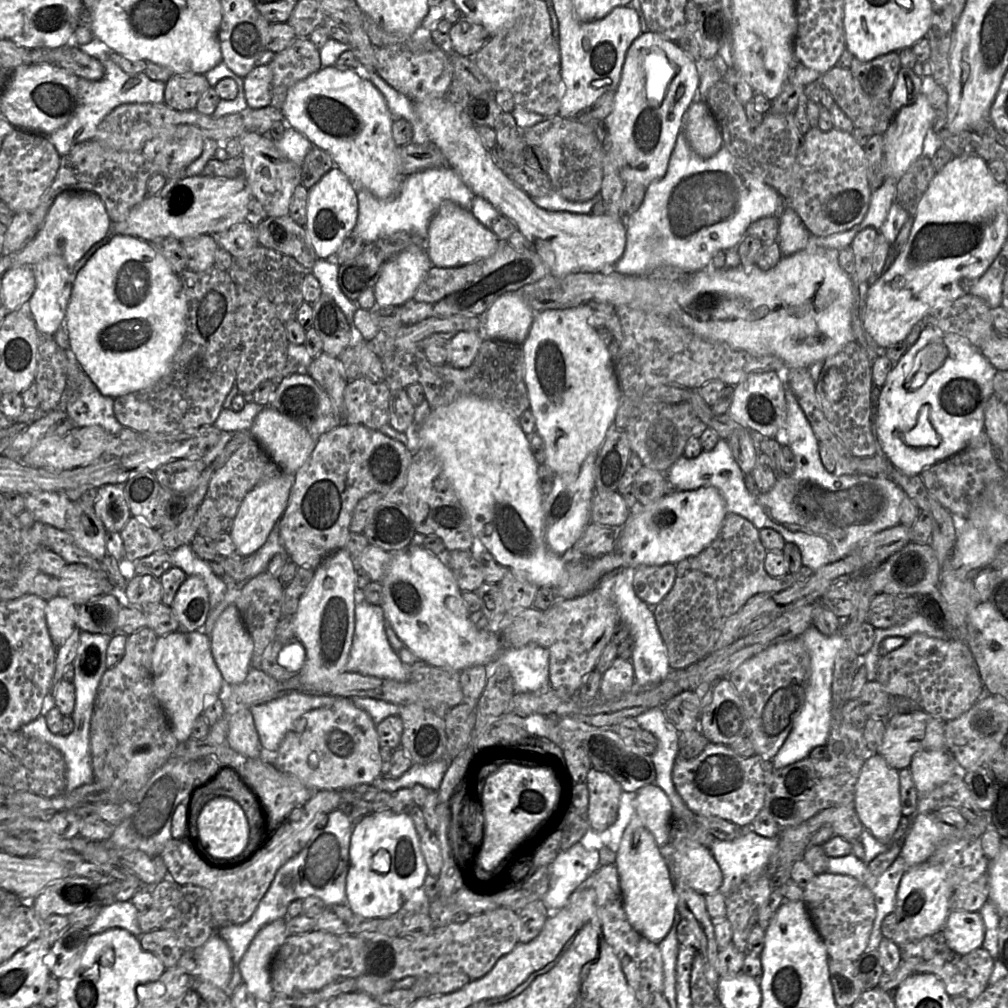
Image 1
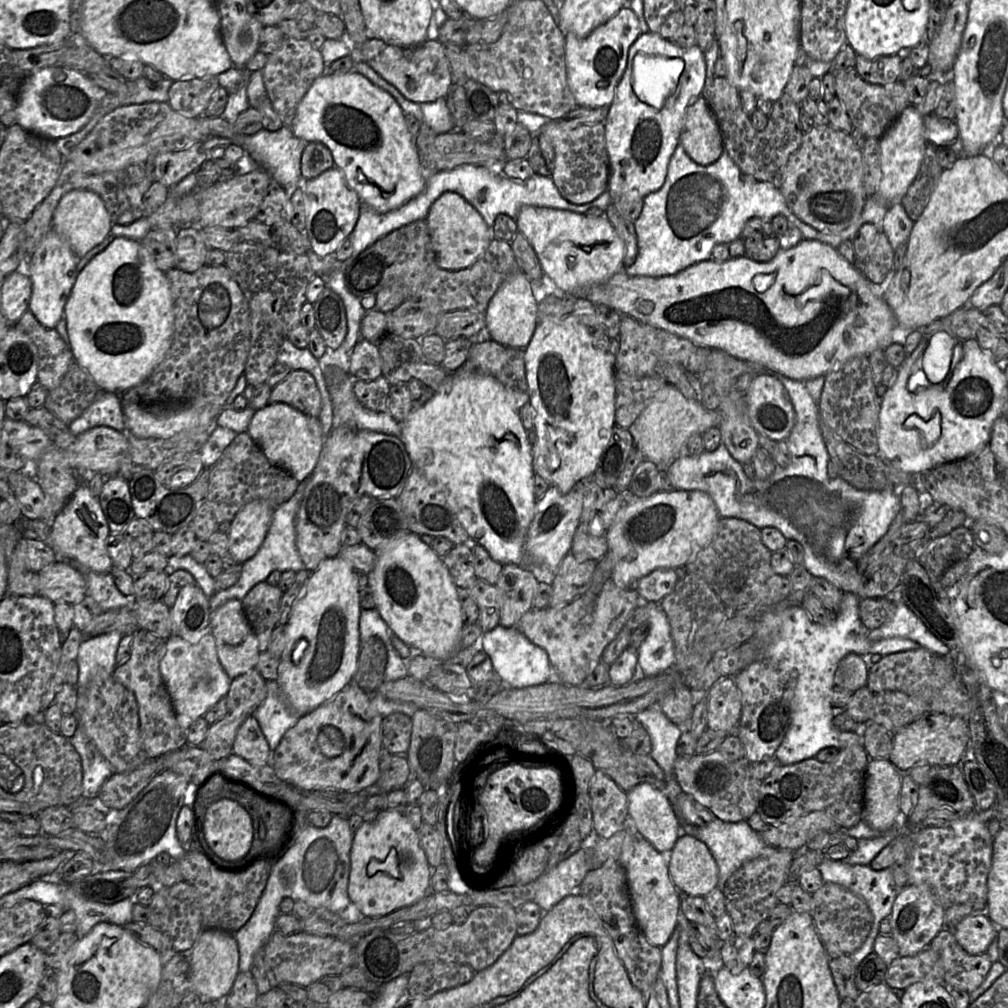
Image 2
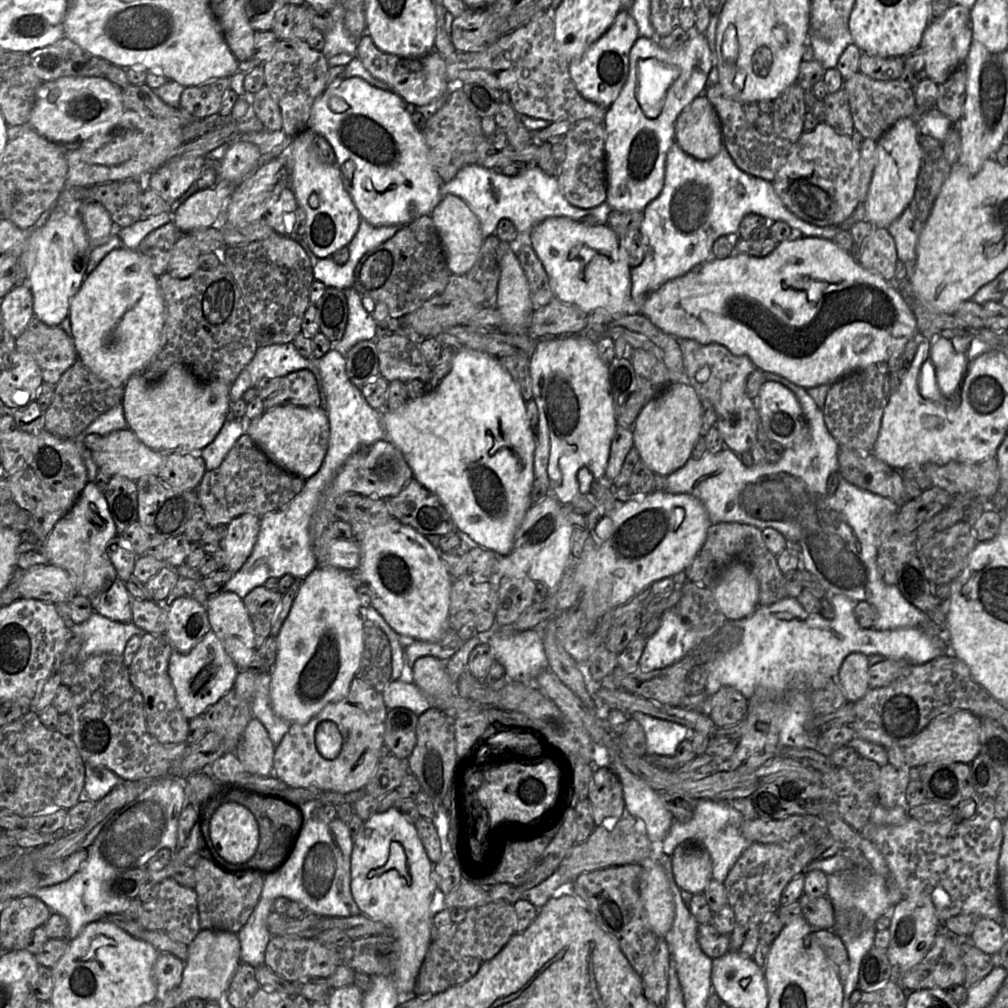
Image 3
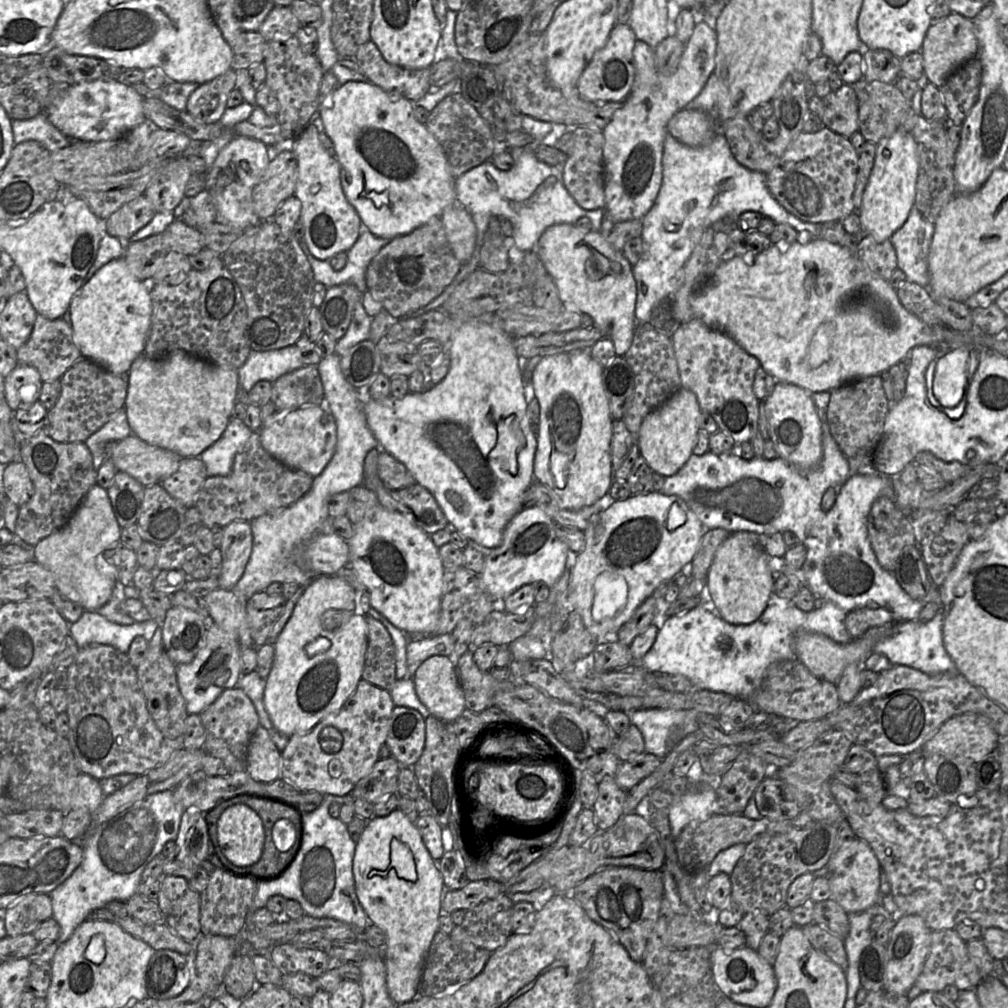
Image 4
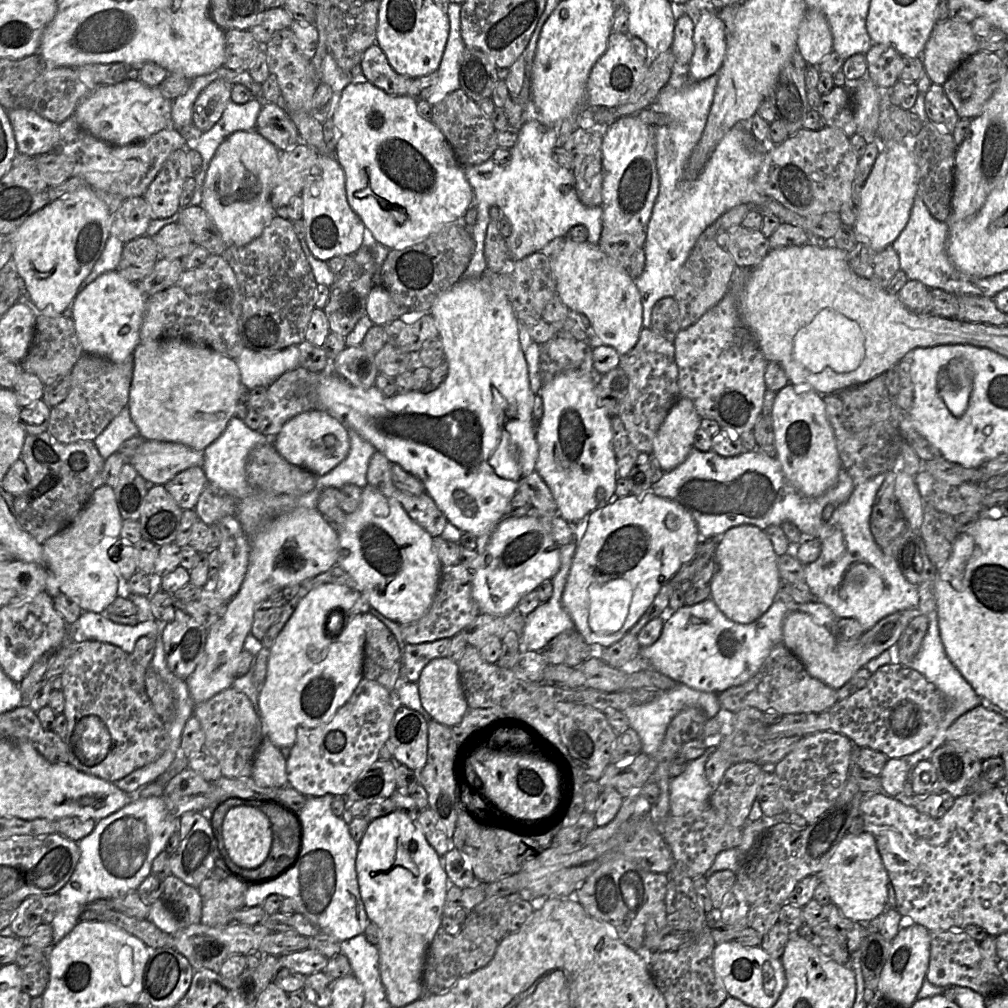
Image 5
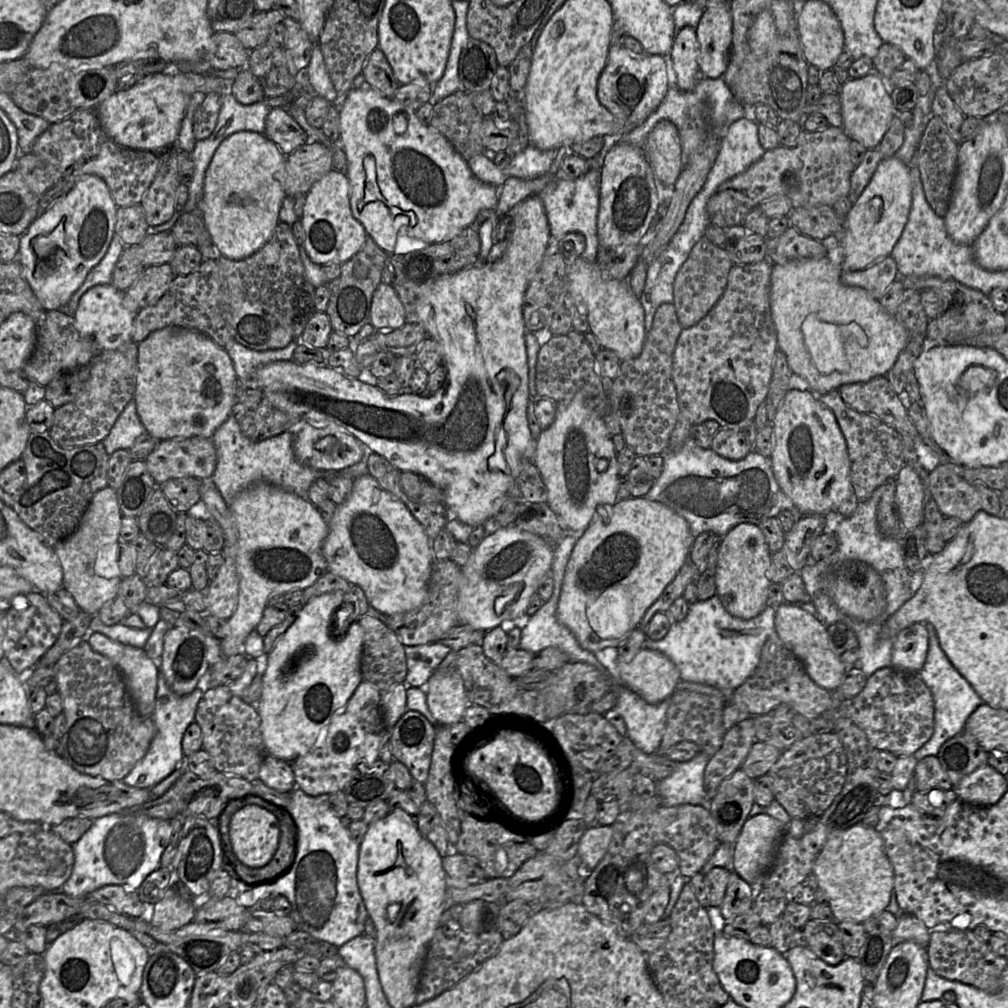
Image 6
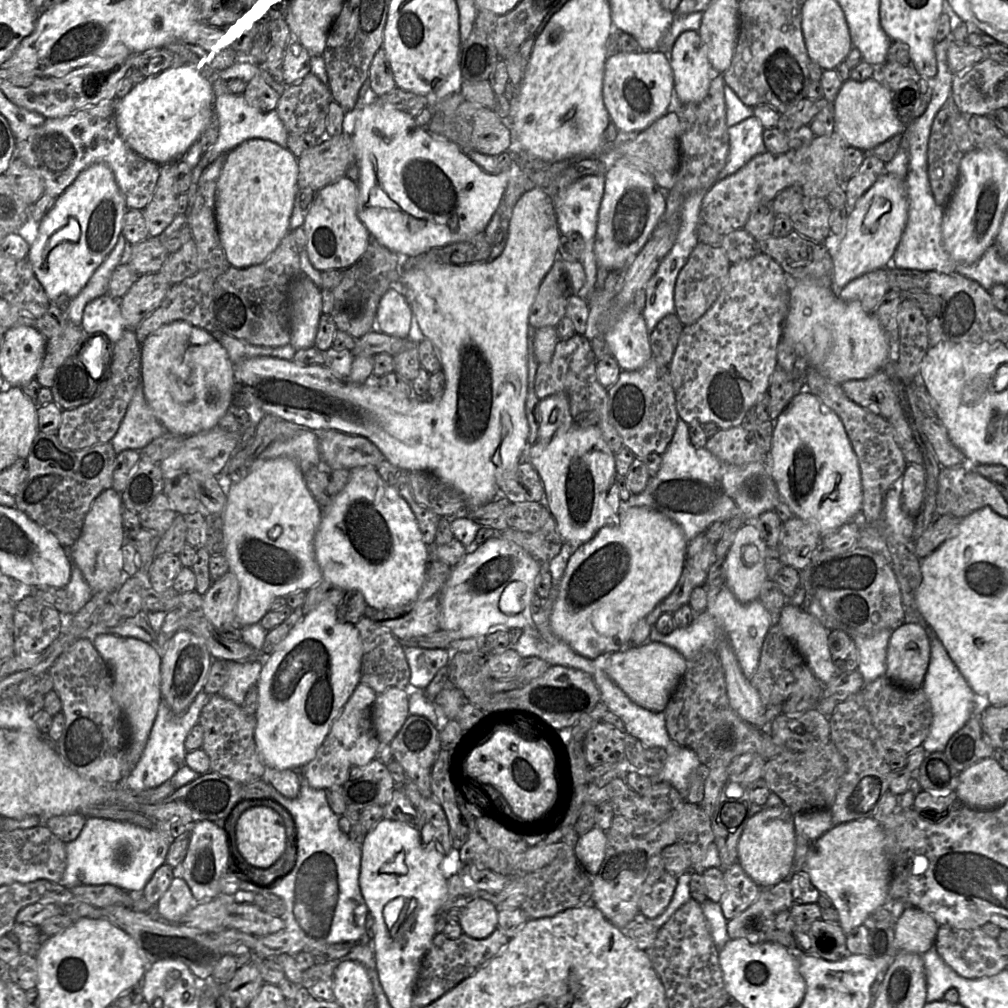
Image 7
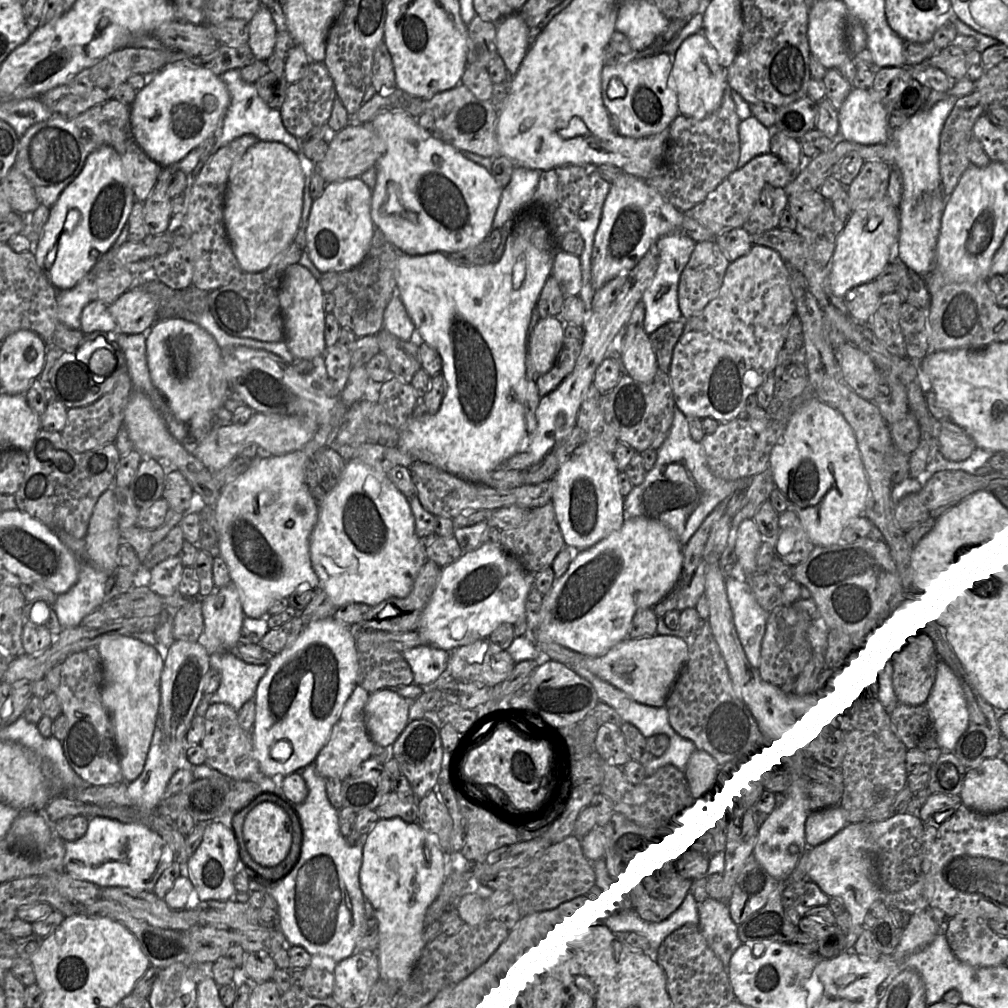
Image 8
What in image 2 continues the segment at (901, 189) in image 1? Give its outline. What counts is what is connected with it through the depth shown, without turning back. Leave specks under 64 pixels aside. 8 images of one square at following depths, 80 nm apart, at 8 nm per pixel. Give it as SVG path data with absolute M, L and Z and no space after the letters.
M926 143L924 159L917 176L900 201L908 217L914 222L923 214L944 171L938 162L937 152L935 145Z

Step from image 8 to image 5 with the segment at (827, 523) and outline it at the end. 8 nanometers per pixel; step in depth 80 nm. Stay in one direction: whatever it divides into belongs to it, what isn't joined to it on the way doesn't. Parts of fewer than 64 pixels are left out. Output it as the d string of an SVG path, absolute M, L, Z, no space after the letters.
M788 384L776 393L773 423L776 458L787 480L803 495L818 497L837 482L842 462L823 397L809 386Z

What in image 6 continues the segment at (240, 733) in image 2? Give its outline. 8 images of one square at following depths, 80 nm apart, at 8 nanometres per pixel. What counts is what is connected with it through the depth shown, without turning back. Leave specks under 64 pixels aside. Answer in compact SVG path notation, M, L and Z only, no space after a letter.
M266 754L264 757L258 779L281 792L292 792L296 788L291 763L270 754Z

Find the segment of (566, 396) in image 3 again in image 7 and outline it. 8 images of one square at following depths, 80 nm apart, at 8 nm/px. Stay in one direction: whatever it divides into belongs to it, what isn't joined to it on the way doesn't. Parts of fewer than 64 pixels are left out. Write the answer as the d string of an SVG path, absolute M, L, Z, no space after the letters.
M571 416L571 421L566 422L564 425L562 425L557 430L554 437L548 443L536 442L532 444L531 447L529 448L529 455L531 457L531 463L538 472L545 490L544 503L547 506L553 518L555 519L558 533L560 534L564 542L579 542L581 544L588 542L602 527L609 525L607 523L608 519L610 519L615 514L619 515L621 510L625 507L625 501L621 501L619 497L619 487L617 484L617 471L614 458L615 453L609 448L607 443L603 439L601 431L598 427L590 426L586 428L581 428L574 424Z

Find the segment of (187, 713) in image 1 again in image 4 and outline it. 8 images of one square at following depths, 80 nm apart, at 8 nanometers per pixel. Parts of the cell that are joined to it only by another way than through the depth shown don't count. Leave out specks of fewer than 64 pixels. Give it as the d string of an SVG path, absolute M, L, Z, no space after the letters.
M215 623L208 625L205 645L187 664L176 665L178 686L186 701L188 714L200 714L226 689L238 687L241 673L241 646L235 633L224 631Z

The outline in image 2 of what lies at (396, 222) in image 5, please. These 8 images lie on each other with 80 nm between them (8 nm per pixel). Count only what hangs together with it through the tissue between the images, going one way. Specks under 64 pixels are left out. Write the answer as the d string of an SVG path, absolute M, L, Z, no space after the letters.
M325 72L314 80L300 101L291 125L293 134L310 142L326 145L347 182L358 194L362 204L378 212L386 213L400 208L420 194L426 186L427 173L421 164L419 151L414 144L405 113L395 98L357 72L334 74Z

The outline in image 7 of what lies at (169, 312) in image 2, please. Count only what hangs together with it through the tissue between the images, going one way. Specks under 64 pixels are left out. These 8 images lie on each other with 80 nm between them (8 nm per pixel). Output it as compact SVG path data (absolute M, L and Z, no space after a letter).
M107 294L90 301L83 310L80 328L86 337L100 334L110 343L118 341L126 330L119 301Z

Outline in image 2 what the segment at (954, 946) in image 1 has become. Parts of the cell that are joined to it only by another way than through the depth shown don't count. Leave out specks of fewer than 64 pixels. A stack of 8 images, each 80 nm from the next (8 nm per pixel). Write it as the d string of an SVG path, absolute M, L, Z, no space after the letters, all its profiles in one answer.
M974 913L963 918L953 933L959 945L967 953L978 955L986 953L998 935L998 929L986 913Z

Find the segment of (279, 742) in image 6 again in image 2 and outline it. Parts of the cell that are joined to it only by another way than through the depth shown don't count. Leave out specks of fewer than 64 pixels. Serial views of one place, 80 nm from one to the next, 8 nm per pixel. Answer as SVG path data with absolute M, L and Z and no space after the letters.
M338 555L326 559L311 572L302 594L295 601L295 607L285 625L286 643L280 657L277 683L293 709L301 716L332 699L353 681L361 649L359 596L355 569Z

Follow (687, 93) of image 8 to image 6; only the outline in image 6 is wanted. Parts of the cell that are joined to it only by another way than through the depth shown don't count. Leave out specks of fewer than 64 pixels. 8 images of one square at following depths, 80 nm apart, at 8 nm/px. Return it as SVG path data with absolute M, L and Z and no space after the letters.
M685 26L677 31L671 56L678 87L683 91L693 90L700 79L699 41L694 27Z

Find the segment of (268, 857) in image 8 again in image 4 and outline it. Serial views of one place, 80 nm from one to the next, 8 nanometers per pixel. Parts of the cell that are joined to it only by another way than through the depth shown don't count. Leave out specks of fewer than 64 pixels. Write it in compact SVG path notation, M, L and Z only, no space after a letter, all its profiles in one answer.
M245 804L229 806L217 822L218 844L234 865L246 867L261 857L265 831L261 817Z

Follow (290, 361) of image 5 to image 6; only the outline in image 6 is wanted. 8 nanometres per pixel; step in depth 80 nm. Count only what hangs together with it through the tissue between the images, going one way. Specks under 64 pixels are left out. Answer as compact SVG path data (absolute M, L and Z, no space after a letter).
M294 340L281 349L257 351L235 341L231 347L224 349L232 360L237 378L246 387L251 388L254 373L260 367L276 361L293 360L298 343L299 340Z

